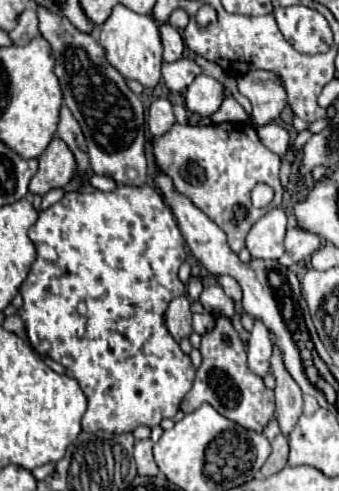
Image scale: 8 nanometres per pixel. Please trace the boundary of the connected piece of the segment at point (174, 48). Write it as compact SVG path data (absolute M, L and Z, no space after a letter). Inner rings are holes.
M169 23L161 25L161 41L163 41L163 61L167 63L173 63L177 59L183 57L183 39L181 39L181 33L171 27Z

